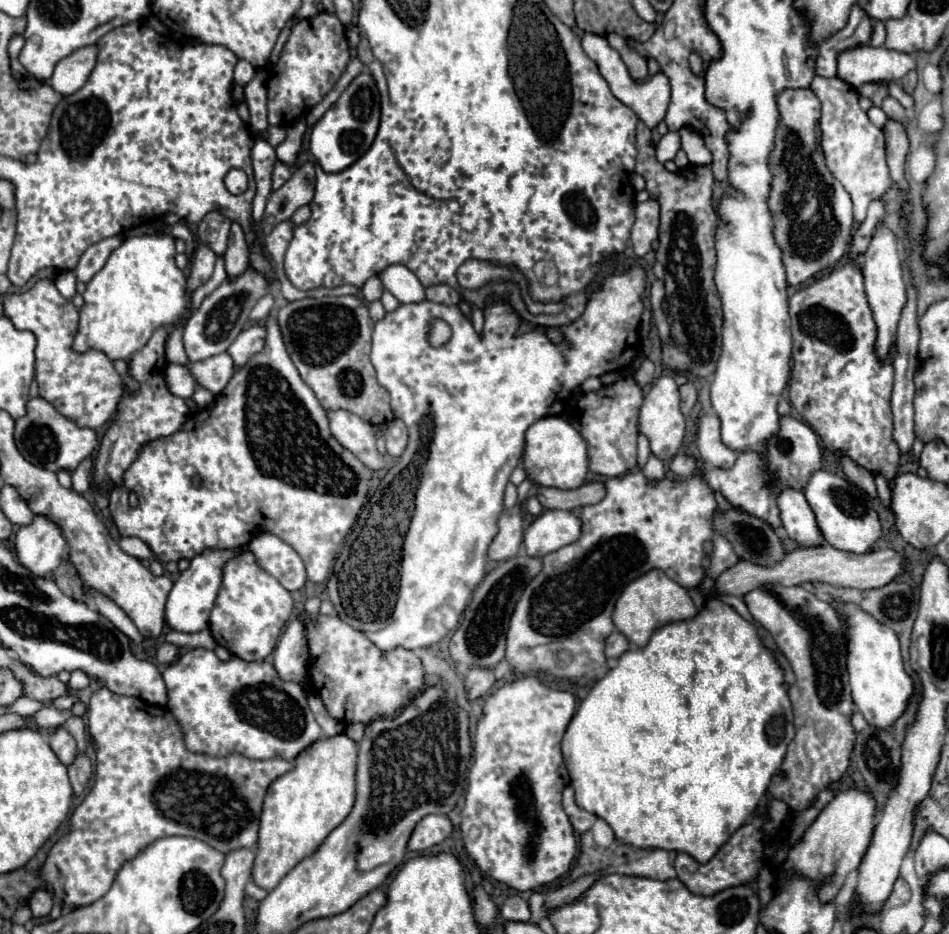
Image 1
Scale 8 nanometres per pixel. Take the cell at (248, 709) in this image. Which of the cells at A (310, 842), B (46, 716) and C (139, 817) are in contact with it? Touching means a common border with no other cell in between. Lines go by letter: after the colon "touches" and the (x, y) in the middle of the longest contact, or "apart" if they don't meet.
A: touches (309, 747)
B: apart
C: touches (219, 756)

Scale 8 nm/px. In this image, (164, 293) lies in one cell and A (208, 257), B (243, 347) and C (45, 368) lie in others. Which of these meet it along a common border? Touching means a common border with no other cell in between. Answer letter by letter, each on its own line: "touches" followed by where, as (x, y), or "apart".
A: touches (184, 284)
B: apart
C: touches (87, 349)

